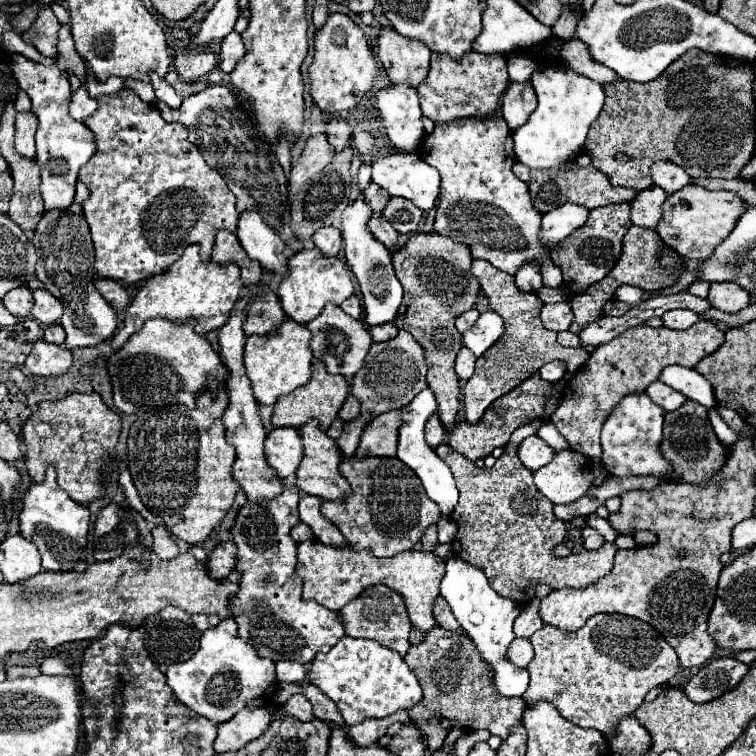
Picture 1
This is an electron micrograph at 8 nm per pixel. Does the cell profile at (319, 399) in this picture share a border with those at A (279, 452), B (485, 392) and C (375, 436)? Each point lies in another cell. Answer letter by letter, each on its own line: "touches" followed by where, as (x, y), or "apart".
A: touches (285, 426)
B: apart
C: apart

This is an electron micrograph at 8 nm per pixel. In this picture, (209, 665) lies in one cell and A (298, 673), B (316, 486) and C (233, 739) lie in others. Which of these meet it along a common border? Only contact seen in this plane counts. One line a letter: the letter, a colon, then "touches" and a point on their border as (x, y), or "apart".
A: touches (276, 674)
B: apart
C: touches (242, 709)

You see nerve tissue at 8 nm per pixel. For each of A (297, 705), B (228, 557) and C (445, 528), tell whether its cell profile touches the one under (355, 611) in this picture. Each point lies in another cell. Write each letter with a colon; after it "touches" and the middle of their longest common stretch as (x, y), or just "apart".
A: apart
B: apart
C: apart

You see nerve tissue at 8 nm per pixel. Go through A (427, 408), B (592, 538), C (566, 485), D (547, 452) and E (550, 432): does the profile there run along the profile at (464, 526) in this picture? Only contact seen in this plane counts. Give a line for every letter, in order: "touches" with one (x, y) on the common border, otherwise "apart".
A: touches (453, 478)
B: touches (596, 549)
C: touches (540, 492)
D: touches (518, 456)
E: touches (539, 427)

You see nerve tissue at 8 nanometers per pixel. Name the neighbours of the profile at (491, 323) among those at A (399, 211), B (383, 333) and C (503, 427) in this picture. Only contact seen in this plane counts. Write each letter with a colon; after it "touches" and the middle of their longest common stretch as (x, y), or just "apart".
A: apart
B: apart
C: apart

